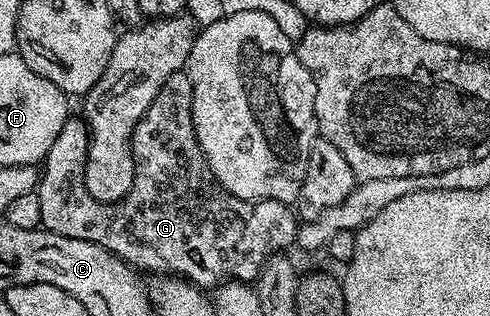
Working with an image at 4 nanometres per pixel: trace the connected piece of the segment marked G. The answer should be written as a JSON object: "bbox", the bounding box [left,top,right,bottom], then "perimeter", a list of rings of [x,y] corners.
{"bbox":[35,70,298,290],"perimeter":[[[181,70],[170,74],[170,78],[166,78],[162,90],[158,90],[154,102],[150,102],[150,110],[146,110],[146,114],[142,114],[142,118],[134,130],[131,141],[134,164],[133,185],[120,201],[114,204],[100,204],[91,197],[90,191],[84,185],[84,162],[87,160],[88,126],[84,123],[83,119],[80,118],[69,118],[67,122],[64,123],[62,131],[58,134],[58,138],[54,138],[54,146],[50,146],[50,150],[44,155],[42,167],[39,169],[36,182],[35,194],[38,198],[38,210],[42,210],[40,222],[44,231],[62,234],[66,238],[82,238],[86,242],[94,242],[98,246],[110,250],[115,256],[119,256],[121,260],[125,260],[137,270],[143,270],[143,268],[145,268],[146,271],[152,272],[151,274],[178,276],[181,280],[187,280],[189,284],[194,284],[201,290],[215,289],[217,286],[229,280],[238,280],[241,282],[255,281],[256,277],[260,275],[262,266],[271,256],[279,256],[285,250],[288,250],[284,248],[289,247],[291,249],[293,245],[295,245],[298,216],[289,205],[278,202],[277,200],[243,200],[227,192],[214,178],[214,174],[202,154],[202,146],[198,142],[196,131],[194,130],[194,118],[192,117],[192,83],[190,82],[187,71]]]}

